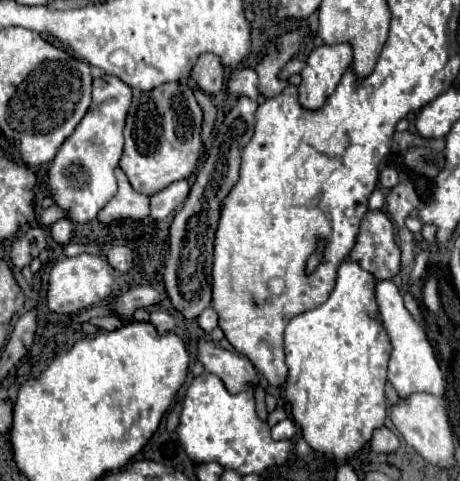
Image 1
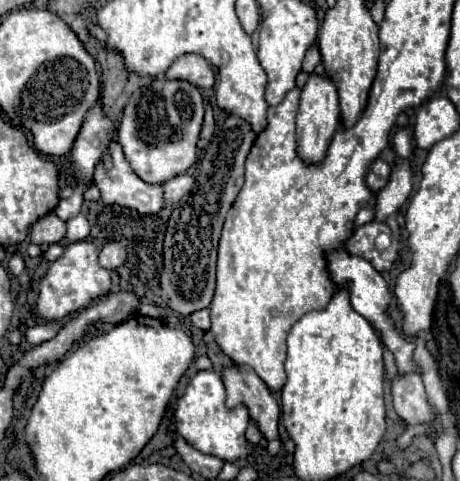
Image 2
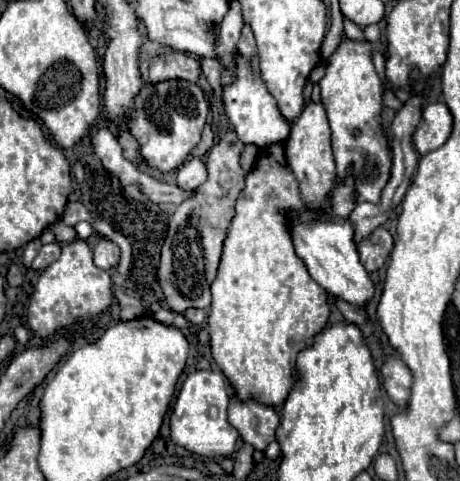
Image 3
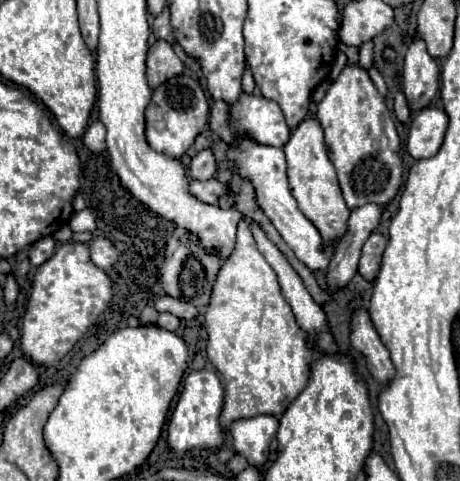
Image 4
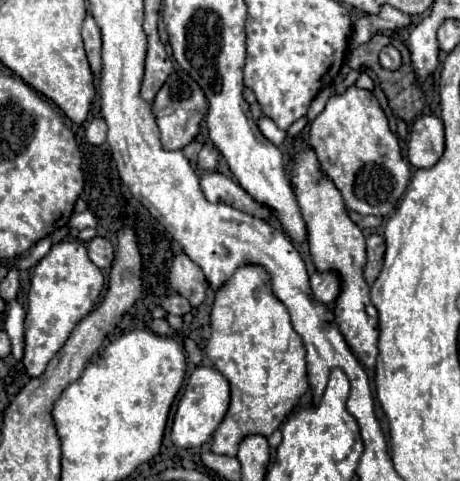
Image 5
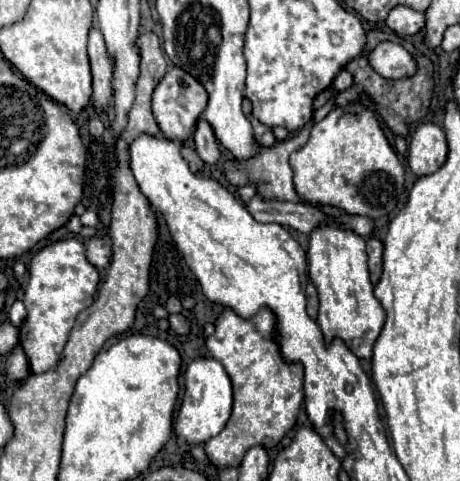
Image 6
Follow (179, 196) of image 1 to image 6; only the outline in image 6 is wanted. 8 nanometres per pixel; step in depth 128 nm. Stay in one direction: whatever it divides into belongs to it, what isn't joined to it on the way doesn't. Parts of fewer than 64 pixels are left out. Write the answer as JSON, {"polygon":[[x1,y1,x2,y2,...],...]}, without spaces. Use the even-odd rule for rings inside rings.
{"polygon":[[200,120,194,132,194,142,196,142,196,152,206,164,216,164,220,160,220,148,214,138,214,132,206,120]]}

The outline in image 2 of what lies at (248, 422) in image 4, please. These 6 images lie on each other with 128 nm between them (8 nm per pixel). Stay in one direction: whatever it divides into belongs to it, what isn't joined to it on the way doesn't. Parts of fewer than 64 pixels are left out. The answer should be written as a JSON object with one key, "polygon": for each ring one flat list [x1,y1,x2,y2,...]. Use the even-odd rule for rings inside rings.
{"polygon":[[240,364,224,366,222,382,228,394,226,400,228,408,234,408,236,404,248,406,250,418,258,422,262,436,266,436,268,440,280,438,278,434,280,406,272,396,270,388,250,366,240,366]]}

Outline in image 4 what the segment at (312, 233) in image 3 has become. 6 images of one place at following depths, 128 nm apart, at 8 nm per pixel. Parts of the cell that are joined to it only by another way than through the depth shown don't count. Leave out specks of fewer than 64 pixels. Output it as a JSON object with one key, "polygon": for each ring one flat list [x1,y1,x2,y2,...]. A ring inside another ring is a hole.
{"polygon":[[238,140,238,148,228,150,228,160,238,168,238,174,242,178,248,178,256,190,256,200,262,208,262,212,268,216,268,220,278,228,280,236,284,242,294,250,296,258,304,262,312,272,326,272,328,264,334,256,336,242,334,240,324,240,318,232,318,228,300,212,294,196,290,194,288,188,288,178,286,178,286,160,284,152,280,148,272,146,262,146,254,140]]}

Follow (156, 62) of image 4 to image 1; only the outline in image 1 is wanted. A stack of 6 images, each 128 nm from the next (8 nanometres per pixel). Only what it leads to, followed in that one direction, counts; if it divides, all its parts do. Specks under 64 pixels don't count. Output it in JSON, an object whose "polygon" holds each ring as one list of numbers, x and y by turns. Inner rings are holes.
{"polygon":[[202,54,192,70,192,78,204,92,218,94,224,88,222,60,216,54]]}

